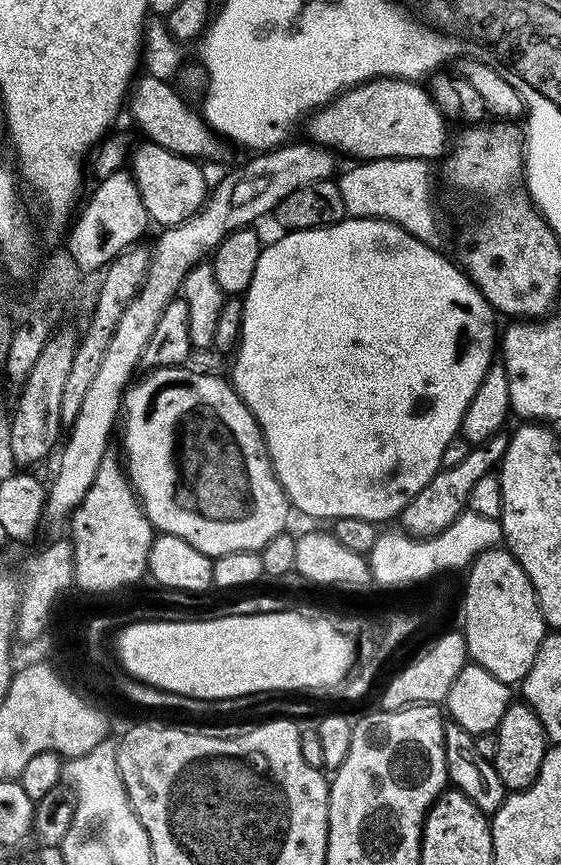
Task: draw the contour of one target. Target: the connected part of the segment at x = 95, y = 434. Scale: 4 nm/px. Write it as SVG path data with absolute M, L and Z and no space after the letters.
M311 142L292 143L261 151L241 168L226 173L220 185L207 193L206 203L195 215L182 220L180 224L165 227L162 232L164 237L156 245L151 245L148 276L144 285L126 306L110 338L110 346L106 346L106 358L102 358L102 366L98 366L98 372L94 374L94 380L82 398L82 410L78 410L74 422L67 429L68 441L64 440L59 449L61 452L60 461L56 464L56 477L52 485L49 483L46 488L44 520L47 523L63 525L86 498L100 463L104 456L109 455L112 427L115 424L117 427L122 412L122 397L130 383L128 375L135 364L137 366L141 363L144 348L150 342L166 306L181 291L184 275L194 265L201 263L203 256L200 255L203 252L211 253L234 230L255 225L255 220L262 219L267 212L268 215L275 213L278 202L282 202L286 194L298 190L298 186L306 186L315 180L331 180L337 175L338 156L332 149Z

